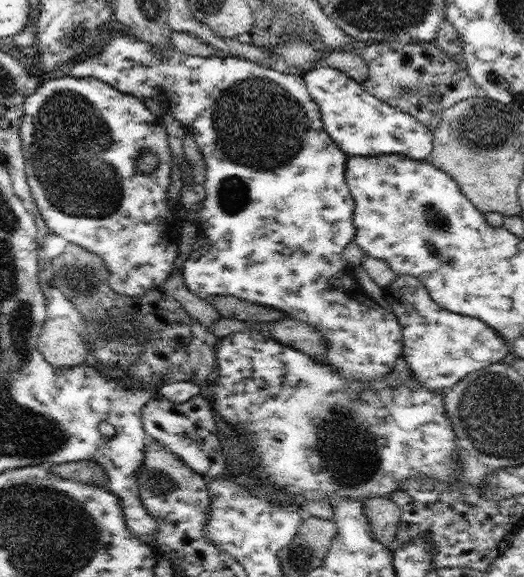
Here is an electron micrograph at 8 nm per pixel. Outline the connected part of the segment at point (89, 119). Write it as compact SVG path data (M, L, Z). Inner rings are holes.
M64 74L62 78L52 78L46 83L42 83L34 94L26 98L24 102L24 115L20 126L21 143L23 148L23 156L25 159L25 173L27 181L33 196L33 200L37 205L37 210L41 214L41 218L45 222L46 228L50 232L61 236L70 243L84 247L86 250L97 254L110 271L109 285L112 290L124 296L140 296L153 288L161 288L163 284L170 278L171 272L175 270L174 260L179 254L179 238L180 229L182 228L182 220L177 217L179 211L178 200L175 203L168 203L168 186L170 186L170 172L172 172L172 154L170 154L169 142L167 141L166 128L164 128L163 119L156 117L144 102L136 98L136 96L128 95L116 91L113 86L102 82L98 78L84 77ZM150 151L158 157L158 166L152 172L139 173L136 169L138 157Z

